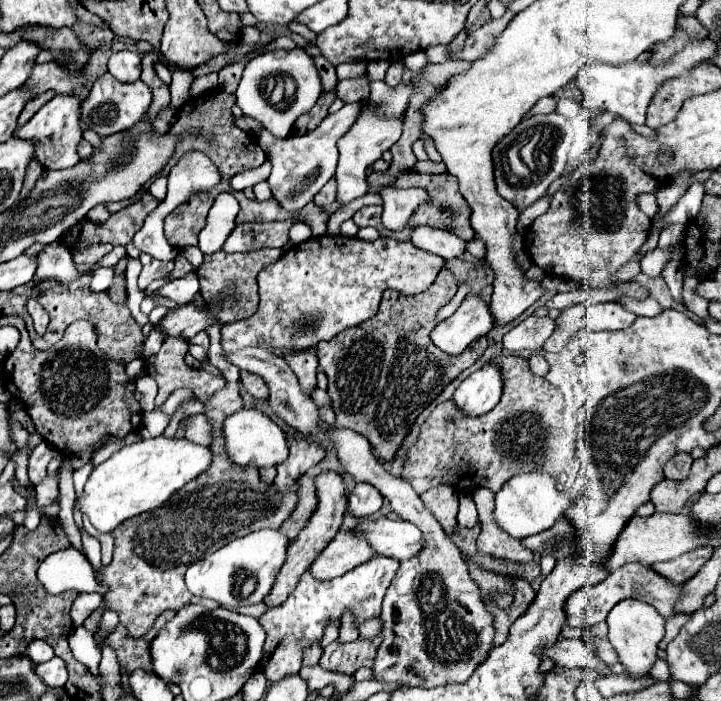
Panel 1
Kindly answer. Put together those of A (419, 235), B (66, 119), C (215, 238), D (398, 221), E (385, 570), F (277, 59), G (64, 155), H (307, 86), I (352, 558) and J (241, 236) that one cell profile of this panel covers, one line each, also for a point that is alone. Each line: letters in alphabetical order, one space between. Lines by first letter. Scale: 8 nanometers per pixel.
A
B G
C
D
E
F H
I
J

